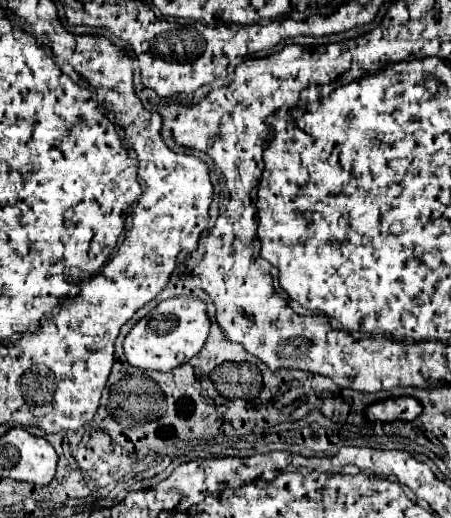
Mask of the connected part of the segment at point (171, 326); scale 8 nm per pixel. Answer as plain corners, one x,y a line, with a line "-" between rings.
167,298
143,316
123,340
125,360
141,370
169,372
193,358
209,336
209,318
205,304
195,298

